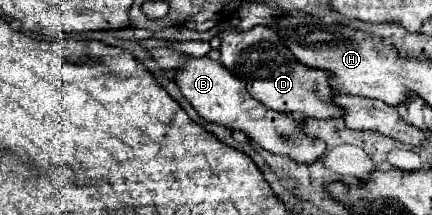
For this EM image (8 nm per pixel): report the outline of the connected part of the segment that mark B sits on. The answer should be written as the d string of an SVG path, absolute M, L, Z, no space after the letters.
M188 55L188 59L182 59L180 67L176 69L174 81L180 87L182 95L198 111L198 115L202 115L212 123L218 123L230 129L240 129L270 153L288 155L298 163L312 163L318 157L322 157L322 153L326 151L324 141L308 139L290 115L282 111L272 111L264 107L260 101L256 101L254 97L250 97L250 93L246 91L240 79L236 79L224 65L208 59L206 55L204 57Z

